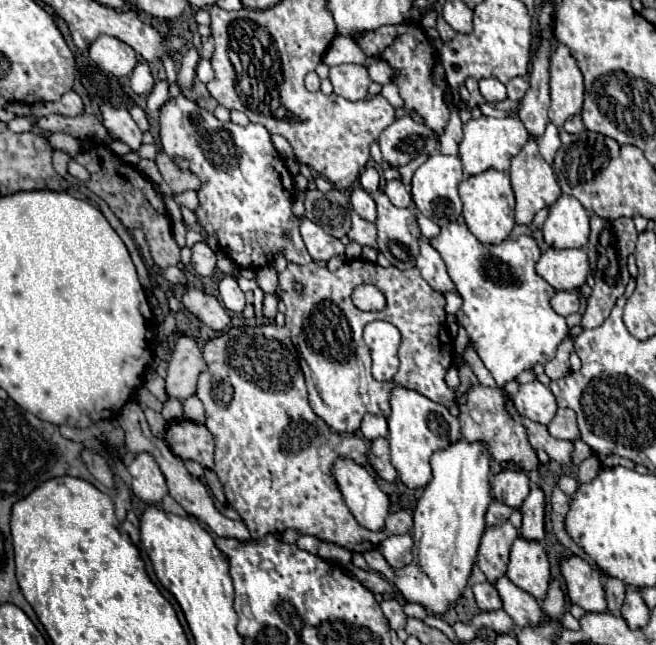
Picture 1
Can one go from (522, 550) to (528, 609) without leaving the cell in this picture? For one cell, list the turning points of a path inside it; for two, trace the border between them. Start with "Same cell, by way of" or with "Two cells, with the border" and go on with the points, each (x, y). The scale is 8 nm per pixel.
Two cells, with the border (506, 575), (515, 586), (525, 590), (533, 598), (540, 601)

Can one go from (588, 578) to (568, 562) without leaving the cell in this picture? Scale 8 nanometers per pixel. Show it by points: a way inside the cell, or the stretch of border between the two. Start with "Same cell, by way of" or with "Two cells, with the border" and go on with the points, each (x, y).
Same cell, by way of (581, 567)

